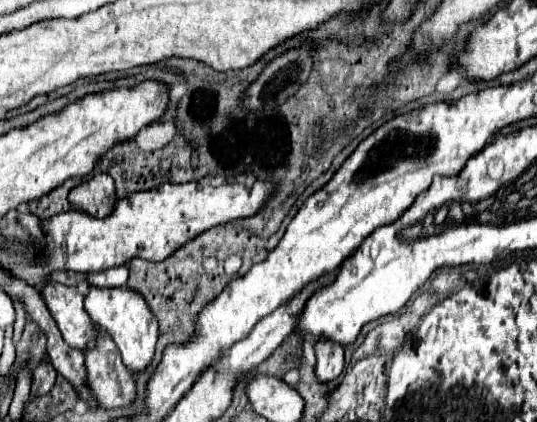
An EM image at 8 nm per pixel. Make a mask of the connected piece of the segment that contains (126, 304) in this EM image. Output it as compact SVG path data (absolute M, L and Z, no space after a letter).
M92 286L84 304L92 322L102 330L106 330L114 340L114 344L118 346L118 352L126 368L132 370L134 374L142 374L154 358L156 340L158 340L158 322L150 312L148 304L144 302L144 298L134 290L122 290L122 288L104 290L104 288Z

